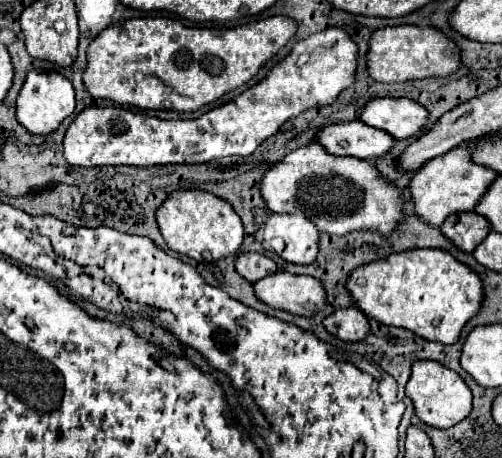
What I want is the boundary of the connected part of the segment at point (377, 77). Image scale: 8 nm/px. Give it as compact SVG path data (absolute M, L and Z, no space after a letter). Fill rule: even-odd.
M396 25L376 29L368 43L366 69L374 81L402 83L426 77L446 77L460 67L460 55L452 41L434 27L418 25Z

